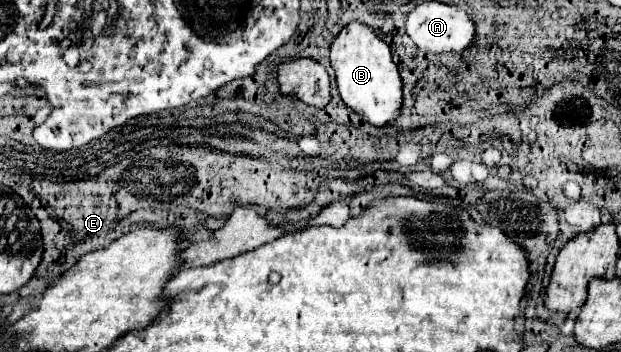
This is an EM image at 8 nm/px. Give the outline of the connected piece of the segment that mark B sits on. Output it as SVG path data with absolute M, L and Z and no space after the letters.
M352 22L334 40L330 48L330 64L336 74L338 92L344 104L362 116L364 122L382 128L400 116L402 106L402 78L392 60L392 52L372 28Z

